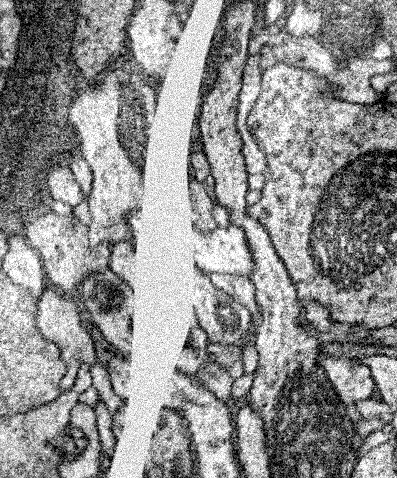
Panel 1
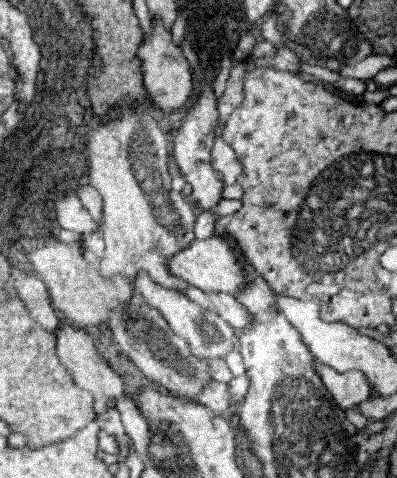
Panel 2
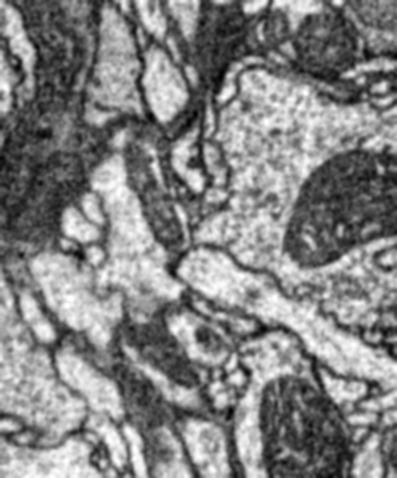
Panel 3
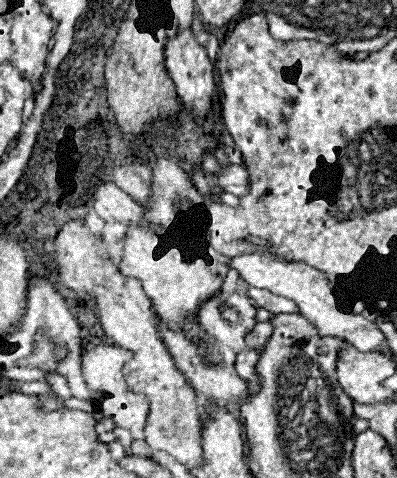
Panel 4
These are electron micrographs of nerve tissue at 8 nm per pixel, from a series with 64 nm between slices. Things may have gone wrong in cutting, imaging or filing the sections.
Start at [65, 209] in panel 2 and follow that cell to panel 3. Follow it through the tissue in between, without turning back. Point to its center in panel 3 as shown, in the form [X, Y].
[73, 226]

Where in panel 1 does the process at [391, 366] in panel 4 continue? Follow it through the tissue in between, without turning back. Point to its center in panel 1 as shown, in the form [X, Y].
[353, 381]

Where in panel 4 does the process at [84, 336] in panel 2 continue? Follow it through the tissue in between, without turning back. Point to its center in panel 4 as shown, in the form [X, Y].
[103, 362]

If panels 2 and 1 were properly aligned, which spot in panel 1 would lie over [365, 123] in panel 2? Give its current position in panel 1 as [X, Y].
[388, 121]

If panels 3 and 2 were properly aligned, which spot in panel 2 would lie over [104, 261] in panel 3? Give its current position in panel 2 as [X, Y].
[112, 260]

